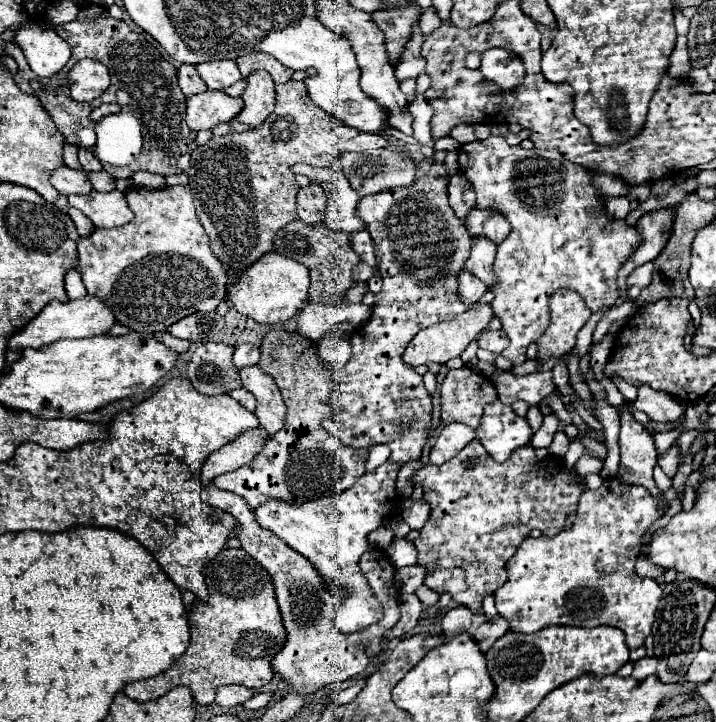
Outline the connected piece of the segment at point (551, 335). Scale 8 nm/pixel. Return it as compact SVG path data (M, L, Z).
M558 290L550 296L550 324L542 338L538 340L538 360L550 356L562 356L570 352L576 344L578 330L588 322L590 308L584 304L584 298L572 290Z

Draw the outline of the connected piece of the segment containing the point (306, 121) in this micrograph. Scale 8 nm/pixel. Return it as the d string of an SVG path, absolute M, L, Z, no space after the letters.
M288 80L276 86L276 110L254 130L248 132L230 132L220 138L212 138L202 146L192 150L192 162L186 170L190 178L190 188L194 194L196 214L206 234L210 236L210 248L214 256L224 264L228 272L228 284L234 284L236 278L248 270L256 260L264 254L272 252L274 236L280 228L296 220L296 192L298 184L294 180L294 172L290 170L294 164L304 162L313 167L331 167L346 153L340 150L339 144L350 136L350 128L338 124L328 112L316 106L304 82Z

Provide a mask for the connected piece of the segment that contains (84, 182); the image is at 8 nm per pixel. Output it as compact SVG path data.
M68 166L58 168L56 172L52 172L50 182L64 196L86 195L93 190L88 174L85 171L74 172L74 169L68 168Z

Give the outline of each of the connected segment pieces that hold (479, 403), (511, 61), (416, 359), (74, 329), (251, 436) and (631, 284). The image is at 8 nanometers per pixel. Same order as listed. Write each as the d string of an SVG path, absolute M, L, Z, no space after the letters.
M462 366L446 372L440 386L440 400L442 424L436 428L436 434L446 422L462 422L470 428L478 428L484 406L496 402L498 392L488 376L476 374L472 368Z
M490 48L488 52L484 52L480 72L484 78L494 80L506 92L522 84L526 76L524 60L520 60L520 56L508 52L506 48Z
M476 302L468 312L462 312L460 316L456 316L450 322L440 322L432 328L424 328L420 330L410 344L406 346L404 352L404 362L408 366L420 366L420 364L428 364L428 362L438 362L438 364L446 364L450 358L460 356L464 352L464 348L488 326L488 322L494 318L494 310L490 304L484 302Z
M84 296L80 300L68 300L68 302L58 302L52 300L34 320L30 320L22 330L14 332L14 336L10 336L8 346L14 352L20 352L28 346L46 346L56 342L56 340L64 340L64 338L88 338L88 336L98 336L98 334L106 334L114 324L112 312L106 308L106 304L100 298L94 296Z
M248 430L240 434L232 444L226 444L224 448L212 452L212 456L208 456L200 472L202 486L208 486L218 474L226 474L248 464L262 450L264 442L264 432Z
M652 262L638 266L630 276L628 276L628 296L634 300L638 294L650 284L652 280Z

